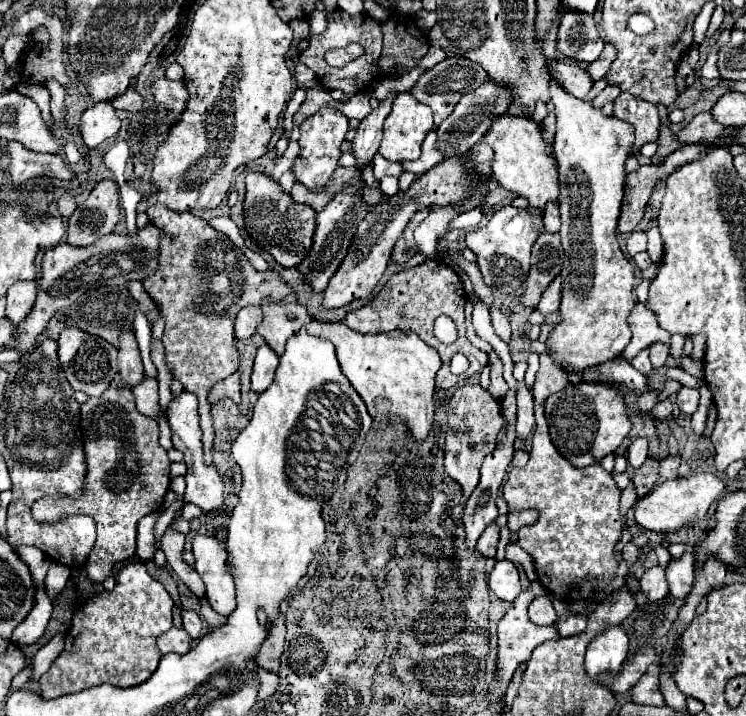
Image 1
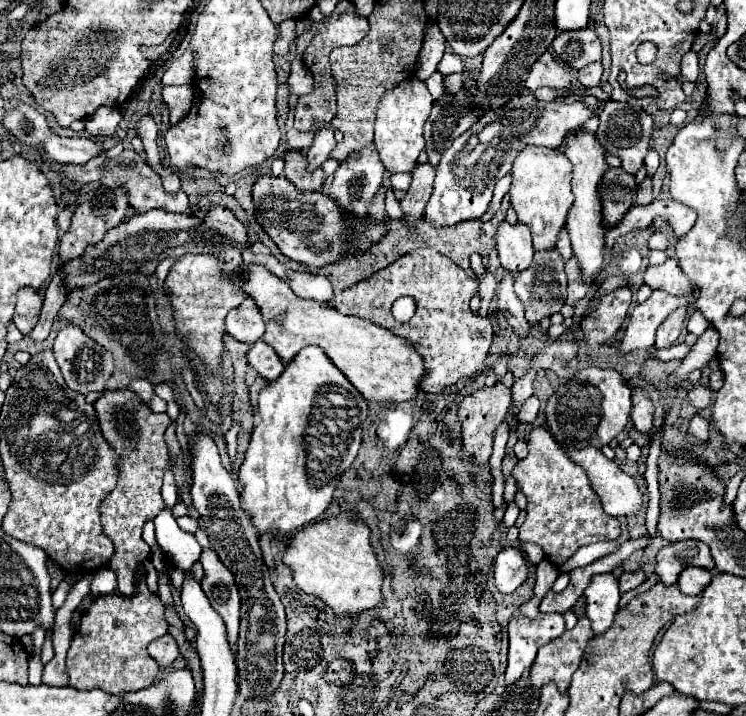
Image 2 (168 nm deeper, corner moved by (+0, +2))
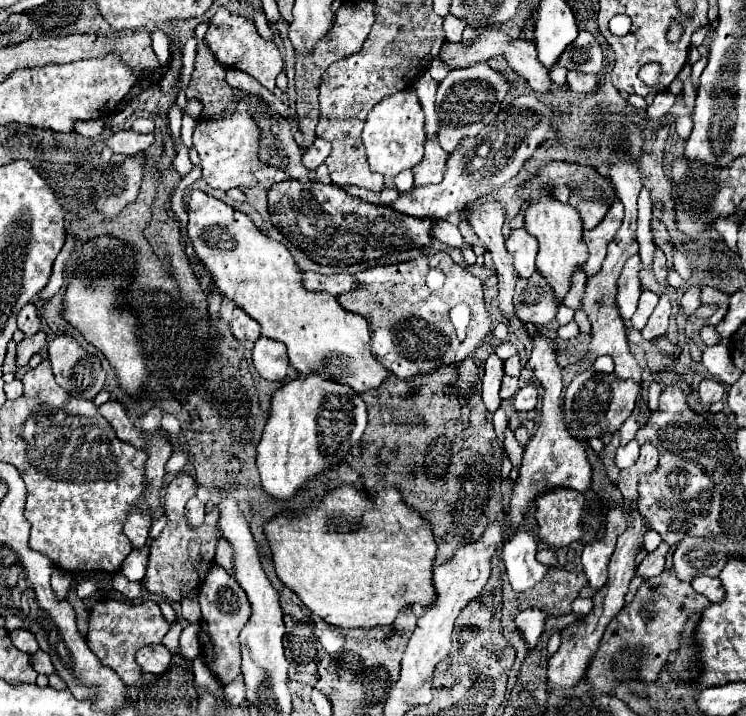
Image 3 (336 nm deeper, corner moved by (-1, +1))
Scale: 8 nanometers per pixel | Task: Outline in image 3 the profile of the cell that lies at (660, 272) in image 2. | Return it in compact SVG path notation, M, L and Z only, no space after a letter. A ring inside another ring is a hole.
M707 287L701 293L701 299L703 299L703 303L715 303L715 305L723 307L723 317L725 317L725 313L729 309L729 295L727 293L723 293L723 291L715 289L715 287Z

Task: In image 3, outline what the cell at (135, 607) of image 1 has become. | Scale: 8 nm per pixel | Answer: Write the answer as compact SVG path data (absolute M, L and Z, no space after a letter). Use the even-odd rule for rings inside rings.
M109 599L109 601L99 601L91 609L87 645L103 665L111 667L121 677L121 681L127 687L137 687L141 685L141 677L143 677L141 669L137 669L137 663L135 663L137 649L145 645L153 645L153 641L161 641L167 631L169 631L169 623L163 619L157 603L143 601L139 605L127 605L127 603Z

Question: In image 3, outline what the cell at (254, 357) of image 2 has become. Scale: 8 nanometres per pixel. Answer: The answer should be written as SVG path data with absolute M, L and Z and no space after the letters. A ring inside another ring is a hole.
M259 337L253 347L253 365L263 379L269 379L269 381L285 379L289 369L287 347L275 339Z

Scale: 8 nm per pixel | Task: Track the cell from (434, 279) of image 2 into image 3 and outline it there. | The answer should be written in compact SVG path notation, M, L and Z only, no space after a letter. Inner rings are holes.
M441 251L397 265L371 267L357 273L357 277L365 279L363 287L339 295L337 301L343 309L359 313L369 321L373 357L401 379L429 373L449 363L461 365L491 333L491 317L483 303L481 281L453 263L449 253ZM431 267L441 267L445 273L445 283L439 291L431 291L425 281Z

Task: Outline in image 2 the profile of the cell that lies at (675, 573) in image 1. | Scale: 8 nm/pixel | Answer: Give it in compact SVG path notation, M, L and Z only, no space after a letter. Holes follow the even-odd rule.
M688 566L680 572L680 578L678 578L676 586L682 594L692 596L692 594L702 594L702 590L710 584L710 580L712 580L710 570L698 568L698 566Z

